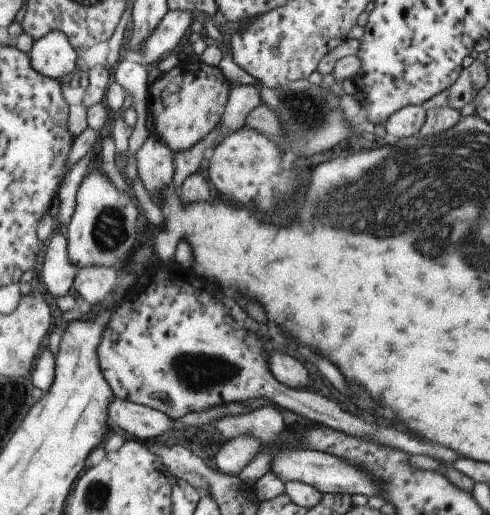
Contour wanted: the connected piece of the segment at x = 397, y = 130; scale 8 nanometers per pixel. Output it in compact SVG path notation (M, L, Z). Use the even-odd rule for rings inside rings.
M408 105L389 114L383 123L389 140L416 135L425 119L426 111L420 105Z

